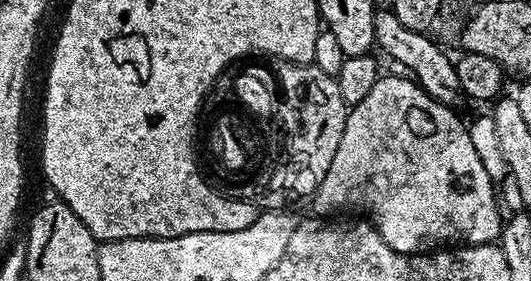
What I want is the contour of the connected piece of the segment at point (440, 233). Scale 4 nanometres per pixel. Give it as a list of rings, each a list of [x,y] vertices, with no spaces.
[[[388,75],[381,76],[380,80],[374,83],[374,91],[370,91],[370,95],[366,95],[366,99],[362,99],[362,103],[351,106],[348,111],[348,118],[346,119],[346,131],[342,131],[342,143],[338,143],[338,151],[334,151],[334,163],[330,163],[330,171],[326,171],[326,179],[322,179],[322,183],[315,186],[314,194],[316,198],[313,199],[312,205],[317,214],[320,215],[359,215],[361,218],[371,221],[372,225],[378,231],[378,235],[382,235],[382,239],[386,239],[386,243],[390,243],[390,247],[394,247],[394,251],[399,253],[422,253],[425,251],[435,250],[437,247],[447,246],[449,243],[463,243],[465,245],[491,245],[499,238],[502,226],[502,216],[500,217],[501,206],[498,204],[498,189],[492,181],[490,175],[486,173],[486,168],[482,165],[481,159],[478,157],[477,151],[471,142],[468,134],[469,126],[463,121],[460,122],[455,117],[453,110],[449,106],[443,105],[440,101],[434,100],[431,95],[424,89],[421,89],[415,80],[404,77],[388,77]]]

